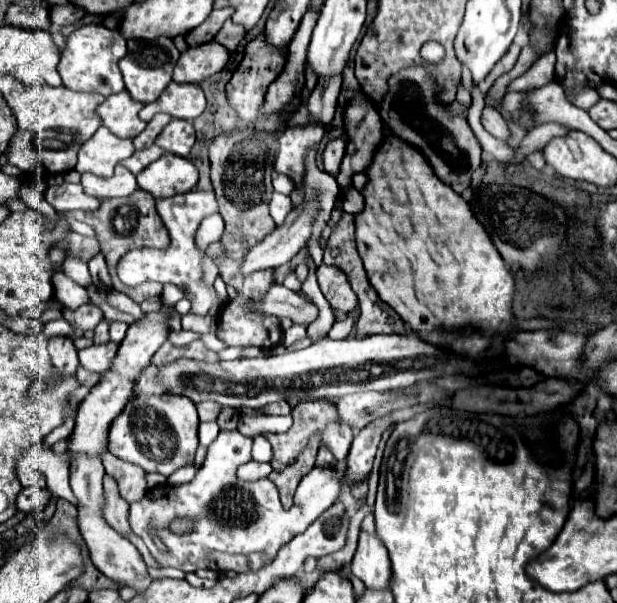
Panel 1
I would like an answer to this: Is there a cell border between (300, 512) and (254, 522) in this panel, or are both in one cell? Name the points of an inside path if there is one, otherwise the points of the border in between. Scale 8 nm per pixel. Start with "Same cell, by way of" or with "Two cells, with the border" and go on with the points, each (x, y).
Same cell, by way of (277, 521)

